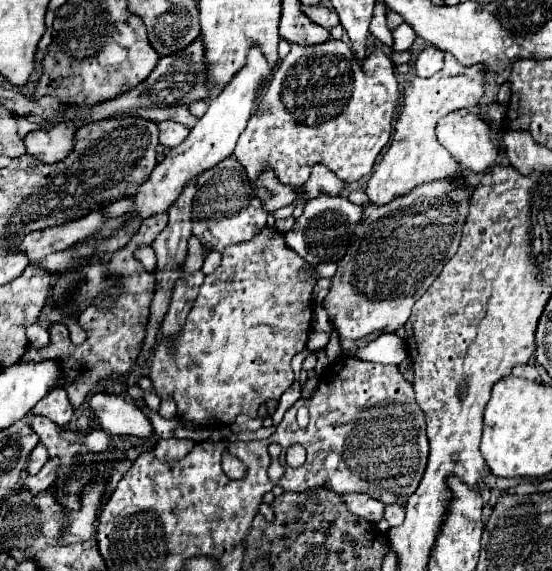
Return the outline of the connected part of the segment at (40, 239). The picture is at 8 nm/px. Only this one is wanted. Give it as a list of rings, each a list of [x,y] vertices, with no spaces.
[[[97,210],[79,220],[71,220],[61,226],[33,232],[33,234],[25,236],[17,248],[21,248],[21,252],[27,252],[29,260],[41,260],[53,252],[65,250],[65,248],[73,246],[75,242],[91,236],[105,222],[107,222],[107,218],[101,214],[101,210]]]

